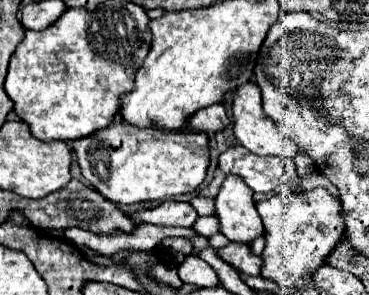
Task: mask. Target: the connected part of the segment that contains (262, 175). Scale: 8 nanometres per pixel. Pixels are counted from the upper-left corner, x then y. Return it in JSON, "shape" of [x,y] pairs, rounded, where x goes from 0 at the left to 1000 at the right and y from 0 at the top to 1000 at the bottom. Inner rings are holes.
{"shape":[[[634,495],[596,529],[591,569],[607,590],[650,597],[683,651],[726,658],[770,610],[797,614],[797,603],[808,600],[794,539],[756,532],[753,542],[753,576],[740,576],[732,529],[678,529],[672,508],[661,508],[656,495]]]}

